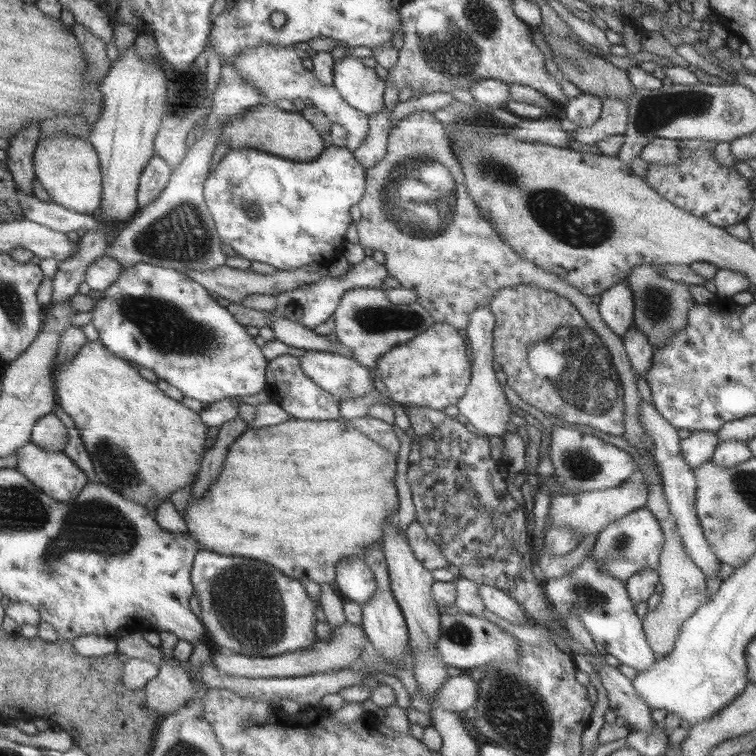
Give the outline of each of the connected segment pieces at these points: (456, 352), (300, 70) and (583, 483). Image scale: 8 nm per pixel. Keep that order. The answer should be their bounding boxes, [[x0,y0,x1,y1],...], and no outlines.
[[375,322,469,410],[231,45,369,151],[547,424,635,491]]

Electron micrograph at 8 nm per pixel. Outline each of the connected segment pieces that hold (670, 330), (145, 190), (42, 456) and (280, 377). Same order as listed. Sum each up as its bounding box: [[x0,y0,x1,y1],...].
[[625,265,695,347],[136,152,171,209],[16,442,88,503],[266,355,340,420]]

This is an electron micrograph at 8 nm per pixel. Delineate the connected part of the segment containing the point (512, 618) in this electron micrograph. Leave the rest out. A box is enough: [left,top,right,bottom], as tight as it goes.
[477,584,531,625]

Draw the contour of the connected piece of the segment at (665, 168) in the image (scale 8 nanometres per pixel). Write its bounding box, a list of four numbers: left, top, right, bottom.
[645,139,752,228]

